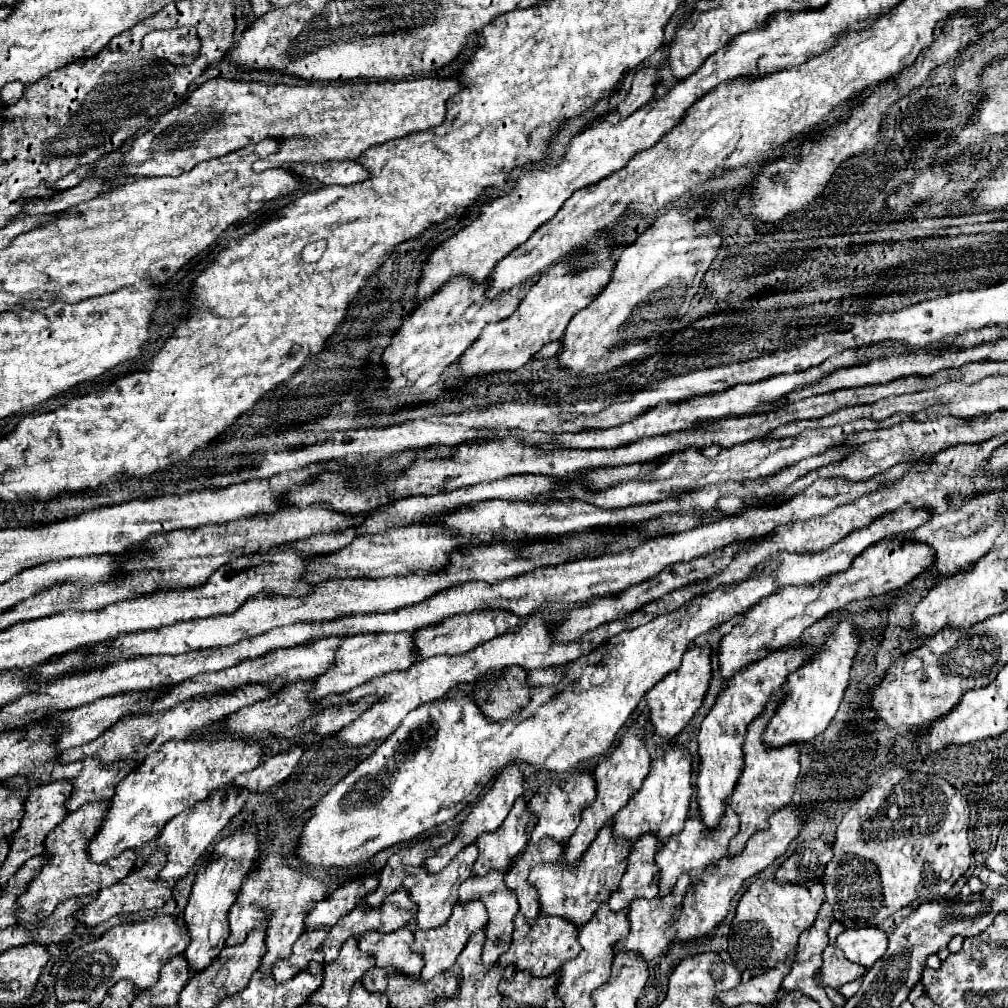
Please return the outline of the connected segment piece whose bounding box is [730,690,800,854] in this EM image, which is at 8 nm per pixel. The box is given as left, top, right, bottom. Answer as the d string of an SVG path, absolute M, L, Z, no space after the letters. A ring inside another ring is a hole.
M778 690L772 694L772 698L768 700L768 706L764 710L762 716L758 716L746 732L746 742L744 742L744 770L734 786L732 798L730 798L730 806L734 808L734 812L740 816L740 832L732 838L730 842L730 852L736 854L744 848L744 844L748 842L748 838L756 832L756 830L766 830L768 828L768 818L778 812L780 808L792 804L792 796L796 792L796 778L800 774L800 748L798 746L780 746L780 750L766 750L764 740L760 738L760 734L764 734L768 718L772 718L772 714L776 712L776 702L784 698L784 694L780 694Z

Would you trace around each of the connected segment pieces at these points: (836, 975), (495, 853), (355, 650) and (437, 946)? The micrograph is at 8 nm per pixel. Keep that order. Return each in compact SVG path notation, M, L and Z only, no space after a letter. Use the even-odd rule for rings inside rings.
M828 946L824 950L824 964L822 964L822 986L840 988L852 980L858 980L866 970L864 966L856 966L854 962L848 962L836 946Z
M524 796L516 798L508 818L488 834L482 834L476 840L480 850L474 864L476 876L486 876L490 870L508 870L516 856L528 846L530 832L536 826L536 816L526 808Z
M412 632L408 634L360 634L360 636L344 638L344 642L340 644L336 652L336 664L326 674L316 678L310 698L320 700L320 698L326 698L328 694L342 694L386 672L408 670L408 666L416 662L416 656L418 654L412 642Z
M470 902L470 904L466 906L462 906L462 904L456 904L456 906L454 906L454 912L452 912L452 916L450 916L450 920L448 920L448 922L444 922L444 924L442 924L442 926L438 926L438 928L432 928L432 930L416 930L416 932L414 932L412 950L414 950L414 952L418 952L418 954L420 954L420 956L426 960L426 966L422 968L422 974L418 976L422 982L428 982L428 980L432 980L436 974L442 974L442 972L446 972L446 970L450 970L450 968L454 966L454 962L456 962L458 954L464 950L464 946L466 946L466 942L468 942L468 938L470 938L470 931L476 930L477 928L475 925L474 927L473 925L469 927L467 922L472 922L475 924L474 921L479 922L479 928L481 927L480 922L482 922L481 929L483 929L484 926L486 927L488 923L488 912L482 902Z

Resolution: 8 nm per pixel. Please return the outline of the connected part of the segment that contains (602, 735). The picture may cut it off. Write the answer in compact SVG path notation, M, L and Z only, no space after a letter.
M876 518L870 526L854 530L852 534L844 536L840 542L832 544L828 550L820 552L804 552L804 554L790 554L778 552L768 560L760 562L752 576L734 586L718 586L708 594L700 594L686 602L682 608L668 616L654 618L650 624L644 624L636 630L624 630L618 634L618 640L610 640L608 644L596 648L588 656L582 656L574 662L568 662L568 678L552 690L550 686L540 686L540 690L532 690L530 702L512 714L506 720L488 720L482 710L478 708L474 698L452 698L452 702L434 700L428 702L408 714L408 718L400 724L400 728L386 738L378 746L378 750L360 762L354 772L350 772L344 780L340 780L326 796L322 796L312 812L312 816L304 824L304 832L300 838L298 856L306 862L306 866L316 868L354 868L358 864L366 864L372 856L380 850L410 840L450 818L454 818L464 806L476 802L480 792L490 784L490 780L504 767L525 761L536 769L549 772L566 772L570 766L602 756L610 744L614 742L618 730L626 724L630 714L636 710L642 696L658 684L666 674L674 672L680 666L682 654L694 642L696 636L728 622L736 614L746 612L762 598L774 594L778 588L784 586L800 586L800 584L814 584L824 580L830 574L846 570L852 560L866 550L870 544L880 542L882 538L904 534L914 530L916 526L924 524L928 518Z

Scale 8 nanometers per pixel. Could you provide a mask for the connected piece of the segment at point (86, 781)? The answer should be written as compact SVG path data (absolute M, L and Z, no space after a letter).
M84 758L84 770L72 780L74 792L68 798L66 808L74 812L86 802L110 800L118 782L124 780L130 770L134 770L132 762L112 762L112 766L100 766L100 762L92 762L92 758Z

